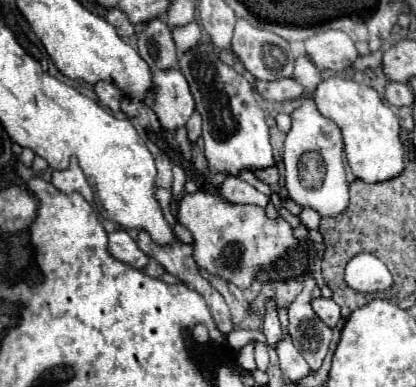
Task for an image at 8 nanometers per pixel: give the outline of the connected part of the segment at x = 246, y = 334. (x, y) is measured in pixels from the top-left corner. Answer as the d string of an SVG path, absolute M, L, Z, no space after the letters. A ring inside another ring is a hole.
M233 329L232 332L230 332L230 334L228 334L227 336L227 343L233 349L240 350L252 338L257 341L263 342L265 345L267 344L262 331L247 329Z

